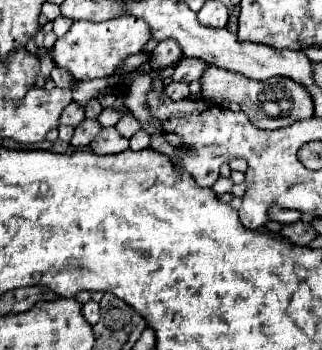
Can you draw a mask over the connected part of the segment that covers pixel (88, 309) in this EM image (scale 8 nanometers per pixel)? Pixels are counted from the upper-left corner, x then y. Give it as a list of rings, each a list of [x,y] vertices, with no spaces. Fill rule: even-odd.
[[[88,301],[88,303],[84,303],[82,305],[82,315],[84,315],[84,319],[90,323],[90,325],[94,325],[98,319],[100,319],[100,305],[96,303],[96,301]]]

